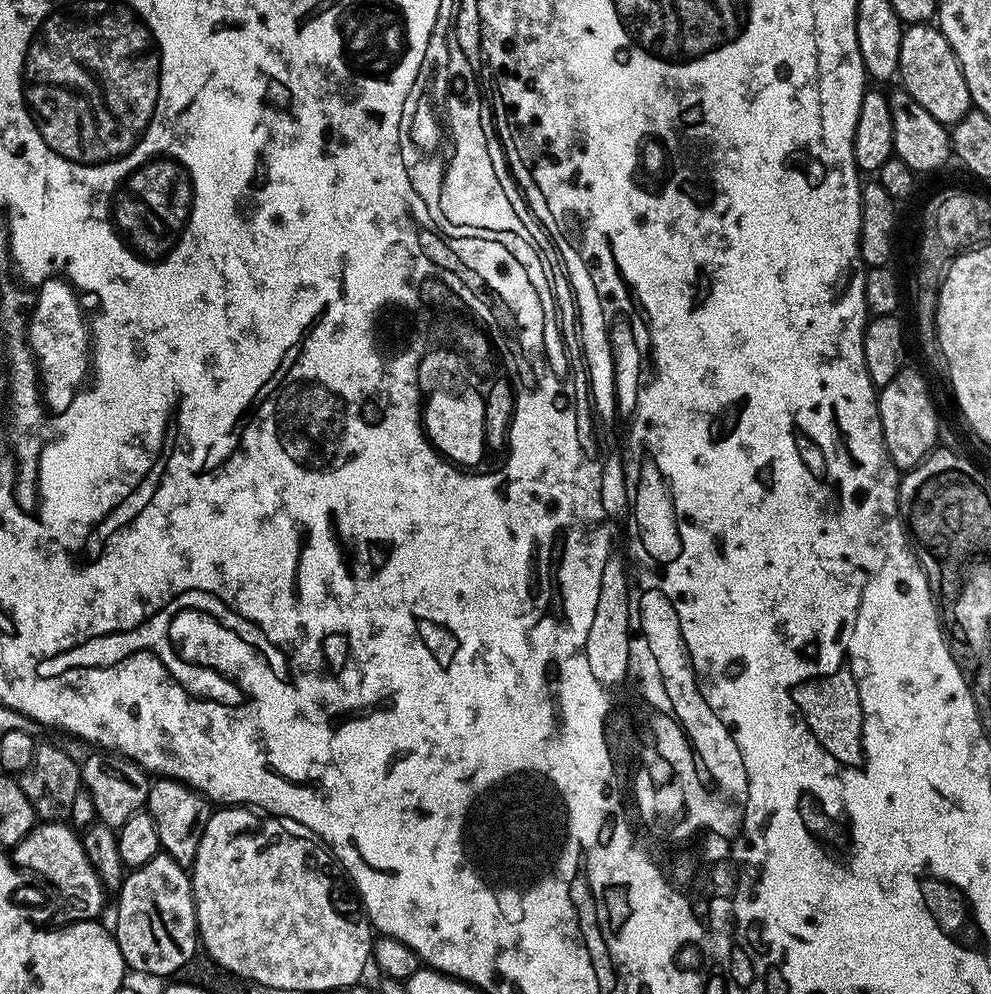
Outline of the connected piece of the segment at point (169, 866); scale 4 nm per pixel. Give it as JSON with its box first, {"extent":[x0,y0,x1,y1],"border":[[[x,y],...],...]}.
{"extent":[114,851,198,978],"border":[[[160,851],[146,866],[138,866],[125,875],[115,900],[114,935],[131,971],[172,978],[179,968],[191,962],[196,948],[198,952],[198,933],[189,869],[178,866],[174,858]]]}

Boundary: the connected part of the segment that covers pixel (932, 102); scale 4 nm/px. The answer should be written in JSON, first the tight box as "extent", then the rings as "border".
{"extent":[898,23,973,126],"border":[[[935,23],[909,24],[905,27],[902,34],[902,50],[898,53],[898,66],[900,67],[898,80],[904,83],[901,84],[903,91],[908,92],[910,98],[914,98],[914,102],[918,102],[918,106],[922,106],[930,114],[934,114],[934,118],[939,124],[955,126],[966,113],[973,111],[972,95],[966,86],[962,66],[950,46],[950,42],[946,42],[946,38],[940,33],[940,29]]]}

